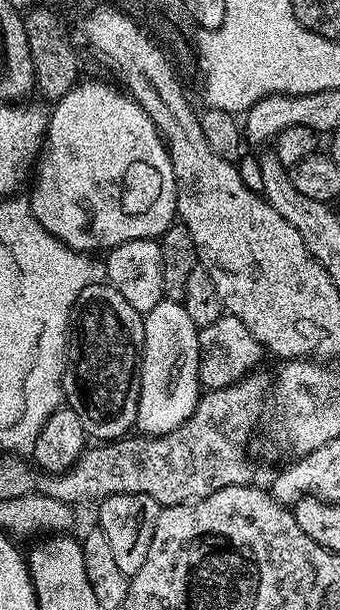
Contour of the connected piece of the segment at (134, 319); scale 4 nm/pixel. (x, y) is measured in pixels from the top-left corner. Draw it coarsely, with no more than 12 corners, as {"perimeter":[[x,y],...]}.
{"perimeter":[[107,282],[71,311],[63,394],[83,431],[135,428],[143,317]]}

